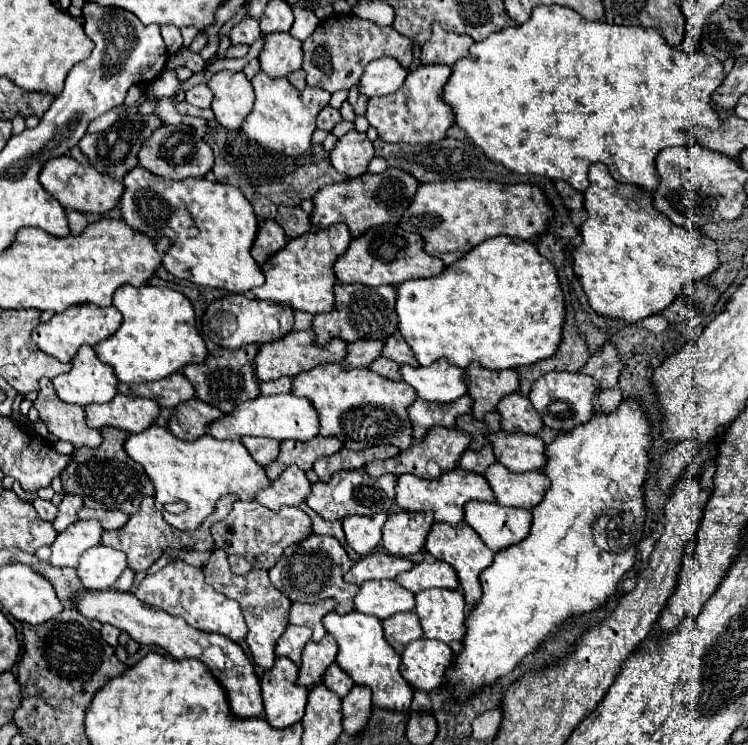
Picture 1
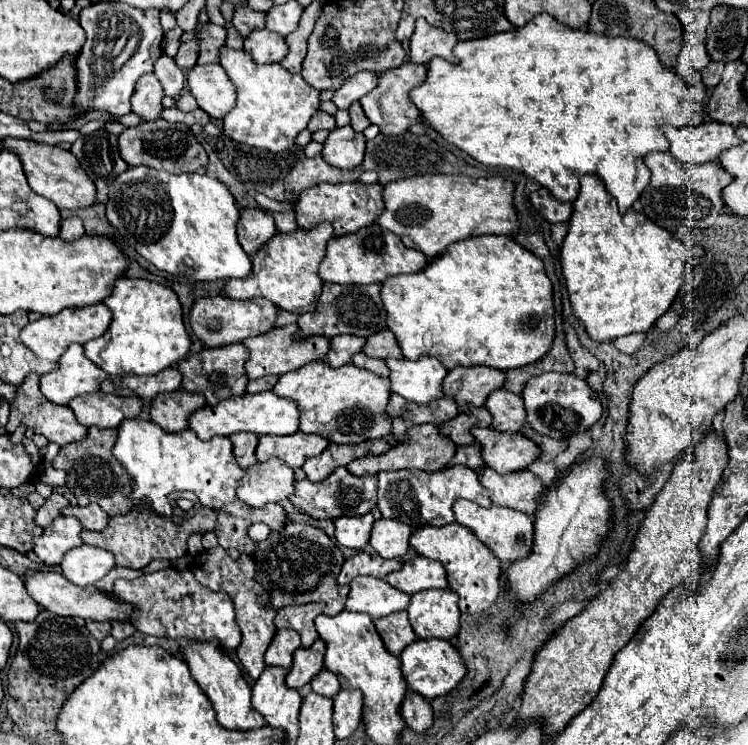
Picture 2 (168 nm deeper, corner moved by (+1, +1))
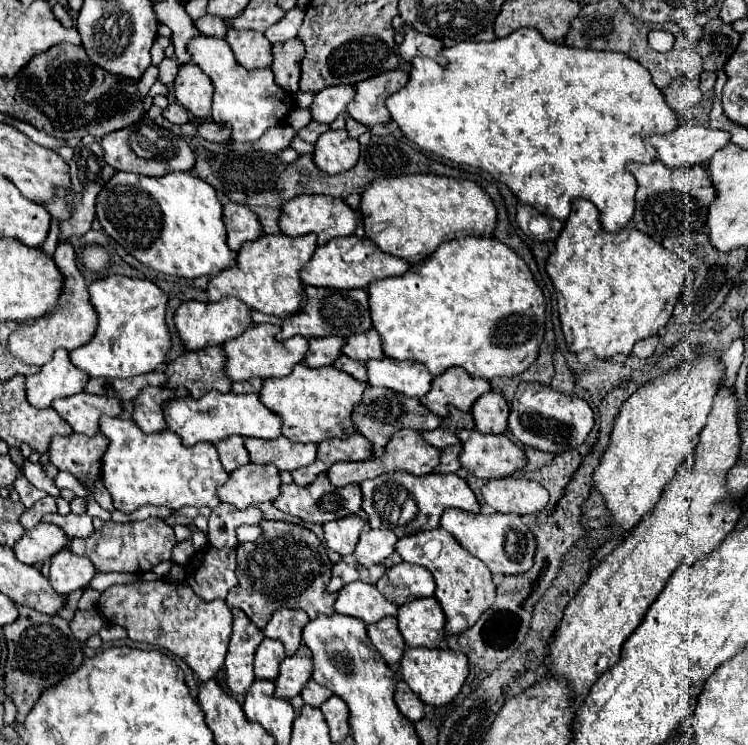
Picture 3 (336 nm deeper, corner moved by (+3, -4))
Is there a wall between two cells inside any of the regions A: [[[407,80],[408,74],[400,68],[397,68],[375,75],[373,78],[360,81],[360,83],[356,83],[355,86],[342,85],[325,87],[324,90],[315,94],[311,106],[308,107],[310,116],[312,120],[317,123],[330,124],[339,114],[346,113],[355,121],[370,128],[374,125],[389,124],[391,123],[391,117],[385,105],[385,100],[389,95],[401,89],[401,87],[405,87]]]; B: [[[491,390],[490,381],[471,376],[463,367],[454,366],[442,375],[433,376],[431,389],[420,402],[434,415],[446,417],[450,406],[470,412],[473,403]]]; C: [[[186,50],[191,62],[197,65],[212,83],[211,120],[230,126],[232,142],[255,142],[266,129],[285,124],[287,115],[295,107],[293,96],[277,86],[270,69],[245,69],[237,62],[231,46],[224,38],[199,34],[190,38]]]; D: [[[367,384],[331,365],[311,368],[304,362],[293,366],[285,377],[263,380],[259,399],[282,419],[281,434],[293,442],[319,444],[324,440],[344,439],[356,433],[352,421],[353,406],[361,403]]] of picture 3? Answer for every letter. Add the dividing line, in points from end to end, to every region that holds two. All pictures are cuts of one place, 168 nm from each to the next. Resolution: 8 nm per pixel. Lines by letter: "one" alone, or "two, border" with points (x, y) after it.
A: two, border (354, 86), (352, 100), (345, 107), (345, 112)
B: one
C: one
D: one

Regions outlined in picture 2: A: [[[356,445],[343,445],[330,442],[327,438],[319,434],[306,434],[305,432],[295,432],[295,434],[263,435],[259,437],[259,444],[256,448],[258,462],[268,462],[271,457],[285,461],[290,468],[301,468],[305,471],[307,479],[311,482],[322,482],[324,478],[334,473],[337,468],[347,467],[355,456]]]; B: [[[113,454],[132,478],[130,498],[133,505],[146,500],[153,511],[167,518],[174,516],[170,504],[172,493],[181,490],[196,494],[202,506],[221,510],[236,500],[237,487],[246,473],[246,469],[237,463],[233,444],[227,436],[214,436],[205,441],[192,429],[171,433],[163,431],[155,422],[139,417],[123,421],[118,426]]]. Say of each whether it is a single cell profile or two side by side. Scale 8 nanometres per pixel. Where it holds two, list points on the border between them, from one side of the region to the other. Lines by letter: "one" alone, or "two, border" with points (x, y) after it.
A: two, border (330, 442), (319, 453), (309, 457), (302, 464), (302, 467)
B: one

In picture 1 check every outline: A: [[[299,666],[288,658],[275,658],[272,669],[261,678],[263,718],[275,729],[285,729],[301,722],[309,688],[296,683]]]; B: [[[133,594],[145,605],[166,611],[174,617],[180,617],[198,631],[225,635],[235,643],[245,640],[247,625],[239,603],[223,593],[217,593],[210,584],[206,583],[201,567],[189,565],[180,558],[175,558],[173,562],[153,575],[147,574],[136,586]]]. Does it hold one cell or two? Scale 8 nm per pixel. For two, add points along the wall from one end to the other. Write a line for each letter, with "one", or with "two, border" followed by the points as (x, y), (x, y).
A: one
B: one

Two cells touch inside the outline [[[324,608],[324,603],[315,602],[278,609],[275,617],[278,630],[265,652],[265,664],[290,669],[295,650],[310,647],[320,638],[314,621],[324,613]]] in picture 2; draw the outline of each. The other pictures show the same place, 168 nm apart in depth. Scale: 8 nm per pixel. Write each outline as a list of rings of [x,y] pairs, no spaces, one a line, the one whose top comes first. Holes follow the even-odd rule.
[[[322,602],[280,608],[275,617],[275,627],[296,630],[301,638],[301,647],[310,647],[317,638],[320,638],[314,621],[317,616],[324,613],[324,608],[325,605]]]
[[[290,628],[278,629],[269,649],[265,652],[265,664],[290,669],[294,652],[299,647],[301,647],[301,638],[296,630]]]

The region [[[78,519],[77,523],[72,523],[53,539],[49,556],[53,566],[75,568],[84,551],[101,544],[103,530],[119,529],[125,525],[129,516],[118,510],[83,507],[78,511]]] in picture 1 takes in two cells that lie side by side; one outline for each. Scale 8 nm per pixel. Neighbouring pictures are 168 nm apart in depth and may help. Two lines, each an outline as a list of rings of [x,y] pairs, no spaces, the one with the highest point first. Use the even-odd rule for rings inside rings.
[[[83,507],[83,509],[80,509],[80,511],[78,511],[78,519],[96,519],[96,522],[100,523],[103,530],[111,531],[119,529],[120,527],[125,525],[126,521],[128,521],[129,519],[129,516],[121,513],[121,511],[118,510],[95,510]]]
[[[96,519],[72,523],[53,539],[50,564],[62,568],[75,568],[84,551],[101,544],[102,532],[102,526]]]

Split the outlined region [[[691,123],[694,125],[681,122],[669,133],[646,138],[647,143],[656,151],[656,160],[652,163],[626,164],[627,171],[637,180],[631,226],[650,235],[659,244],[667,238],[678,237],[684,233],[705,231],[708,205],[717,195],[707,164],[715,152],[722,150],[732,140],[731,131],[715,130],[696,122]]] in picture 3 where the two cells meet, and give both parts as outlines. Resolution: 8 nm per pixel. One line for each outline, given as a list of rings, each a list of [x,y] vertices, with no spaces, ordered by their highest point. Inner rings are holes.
[[[681,122],[669,133],[650,135],[646,138],[647,143],[655,148],[657,161],[661,161],[670,168],[692,167],[696,164],[707,165],[713,154],[722,150],[722,147],[727,146],[732,140],[731,131],[715,130],[696,122],[691,123],[694,125],[685,125],[685,122]]]
[[[654,160],[649,164],[628,162],[626,169],[637,180],[635,210],[631,222],[634,229],[650,235],[659,244],[667,238],[684,233],[705,231],[708,205],[717,195],[707,165],[670,168]]]

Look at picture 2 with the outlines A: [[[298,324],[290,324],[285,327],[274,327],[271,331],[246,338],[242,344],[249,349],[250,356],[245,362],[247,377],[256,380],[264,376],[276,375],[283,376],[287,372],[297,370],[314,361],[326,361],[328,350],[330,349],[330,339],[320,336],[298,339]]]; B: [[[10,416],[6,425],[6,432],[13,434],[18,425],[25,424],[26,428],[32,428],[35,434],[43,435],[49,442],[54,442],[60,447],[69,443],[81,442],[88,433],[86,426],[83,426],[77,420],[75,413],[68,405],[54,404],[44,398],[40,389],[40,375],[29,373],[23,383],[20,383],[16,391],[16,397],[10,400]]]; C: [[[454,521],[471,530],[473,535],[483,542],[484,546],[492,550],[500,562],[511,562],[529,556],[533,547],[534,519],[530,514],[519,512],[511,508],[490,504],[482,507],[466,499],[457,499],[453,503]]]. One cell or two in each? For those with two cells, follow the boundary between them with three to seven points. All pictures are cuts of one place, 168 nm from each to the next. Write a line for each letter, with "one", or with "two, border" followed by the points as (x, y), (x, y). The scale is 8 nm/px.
A: one
B: one
C: one

